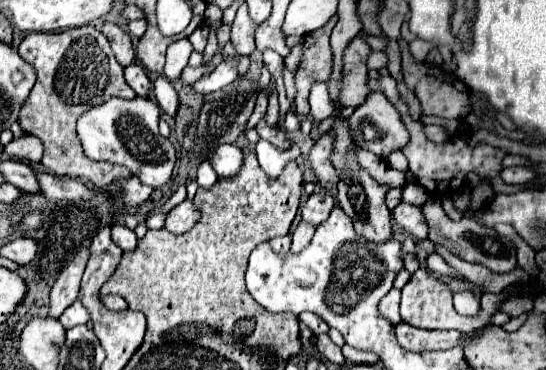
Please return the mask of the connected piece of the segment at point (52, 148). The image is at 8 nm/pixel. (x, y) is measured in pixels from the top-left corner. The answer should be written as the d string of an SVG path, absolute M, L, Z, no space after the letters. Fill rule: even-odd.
M80 26L52 34L32 32L20 42L18 54L36 70L36 84L20 110L20 126L26 134L42 140L44 168L56 176L84 178L98 188L132 178L134 174L126 166L90 160L76 134L76 120L92 106L108 102L110 98L136 98L124 80L124 68L116 62L106 36L94 26Z

